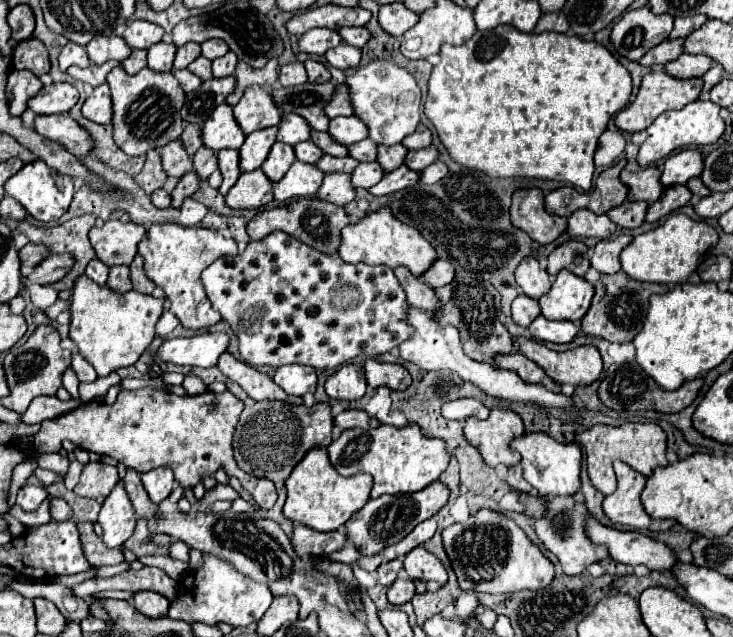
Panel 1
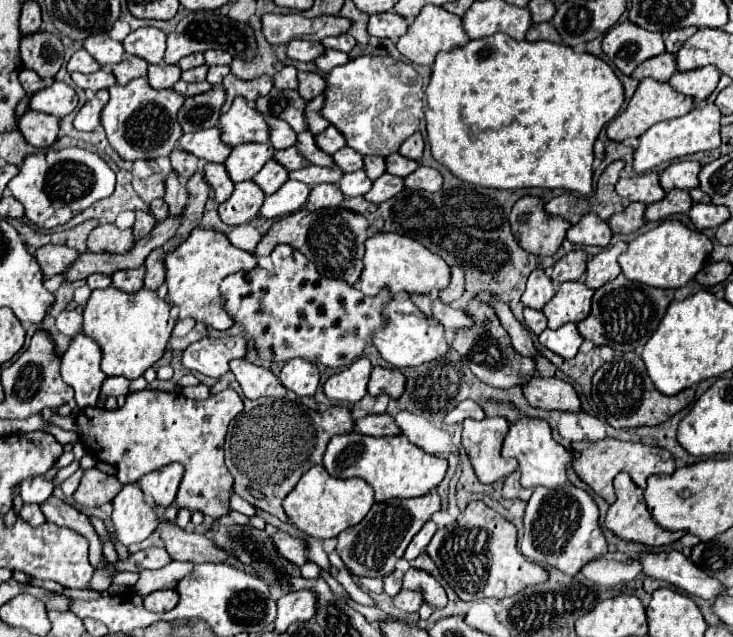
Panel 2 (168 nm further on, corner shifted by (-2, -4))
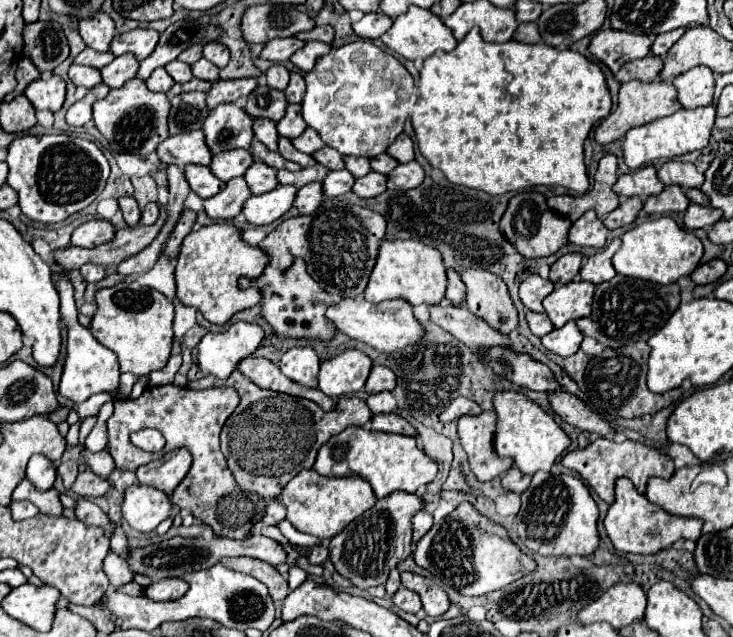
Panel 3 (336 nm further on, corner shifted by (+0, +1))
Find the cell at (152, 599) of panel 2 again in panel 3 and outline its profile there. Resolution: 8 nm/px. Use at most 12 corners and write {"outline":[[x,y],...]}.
{"outline":[[182,579],[156,581],[146,587],[146,597],[170,601],[182,597],[188,585]]}

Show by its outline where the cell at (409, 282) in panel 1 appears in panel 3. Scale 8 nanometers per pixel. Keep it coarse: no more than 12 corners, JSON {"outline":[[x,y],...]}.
{"outline":[[430,305],[436,325],[476,351],[510,347],[466,307]]}

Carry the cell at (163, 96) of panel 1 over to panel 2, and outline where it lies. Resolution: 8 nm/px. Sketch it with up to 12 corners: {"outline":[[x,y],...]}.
{"outline":[[114,84],[100,124],[122,160],[170,156],[184,96]]}

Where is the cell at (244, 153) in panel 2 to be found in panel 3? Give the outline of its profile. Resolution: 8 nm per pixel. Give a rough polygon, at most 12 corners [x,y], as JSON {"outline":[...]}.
{"outline":[[248,149],[214,155],[210,169],[226,183],[254,163]]}

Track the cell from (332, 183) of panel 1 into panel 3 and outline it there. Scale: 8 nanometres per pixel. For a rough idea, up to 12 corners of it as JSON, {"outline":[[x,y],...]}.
{"outline":[[322,183],[298,189],[294,205],[312,215],[324,199]]}

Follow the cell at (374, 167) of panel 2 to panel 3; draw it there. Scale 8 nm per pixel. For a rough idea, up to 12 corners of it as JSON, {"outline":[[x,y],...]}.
{"outline":[[348,155],[346,169],[354,177],[372,171],[368,157]]}

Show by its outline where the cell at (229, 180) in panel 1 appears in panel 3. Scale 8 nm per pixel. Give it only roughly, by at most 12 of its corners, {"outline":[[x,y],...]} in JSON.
{"outline":[[186,165],[190,189],[204,199],[224,191],[226,183],[206,165]]}

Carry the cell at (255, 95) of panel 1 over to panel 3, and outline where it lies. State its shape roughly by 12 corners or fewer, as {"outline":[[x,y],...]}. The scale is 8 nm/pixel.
{"outline":[[236,103],[210,111],[202,131],[212,153],[250,149],[254,119]]}

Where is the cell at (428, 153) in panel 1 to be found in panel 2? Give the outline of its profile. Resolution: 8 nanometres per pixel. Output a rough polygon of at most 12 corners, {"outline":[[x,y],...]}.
{"outline":[[390,154],[386,172],[406,178],[418,168],[418,162]]}

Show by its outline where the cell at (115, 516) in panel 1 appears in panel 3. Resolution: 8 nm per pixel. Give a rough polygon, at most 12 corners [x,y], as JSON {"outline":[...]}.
{"outline":[[134,483],[122,517],[150,533],[170,517],[168,495]]}

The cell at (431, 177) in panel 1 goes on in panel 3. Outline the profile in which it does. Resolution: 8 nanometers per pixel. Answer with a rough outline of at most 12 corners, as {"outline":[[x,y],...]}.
{"outline":[[418,161],[398,165],[388,189],[412,189],[424,181]]}

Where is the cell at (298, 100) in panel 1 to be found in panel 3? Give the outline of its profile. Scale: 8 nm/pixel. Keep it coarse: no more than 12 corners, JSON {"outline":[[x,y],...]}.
{"outline":[[262,85],[244,111],[280,121],[288,101],[284,91]]}

